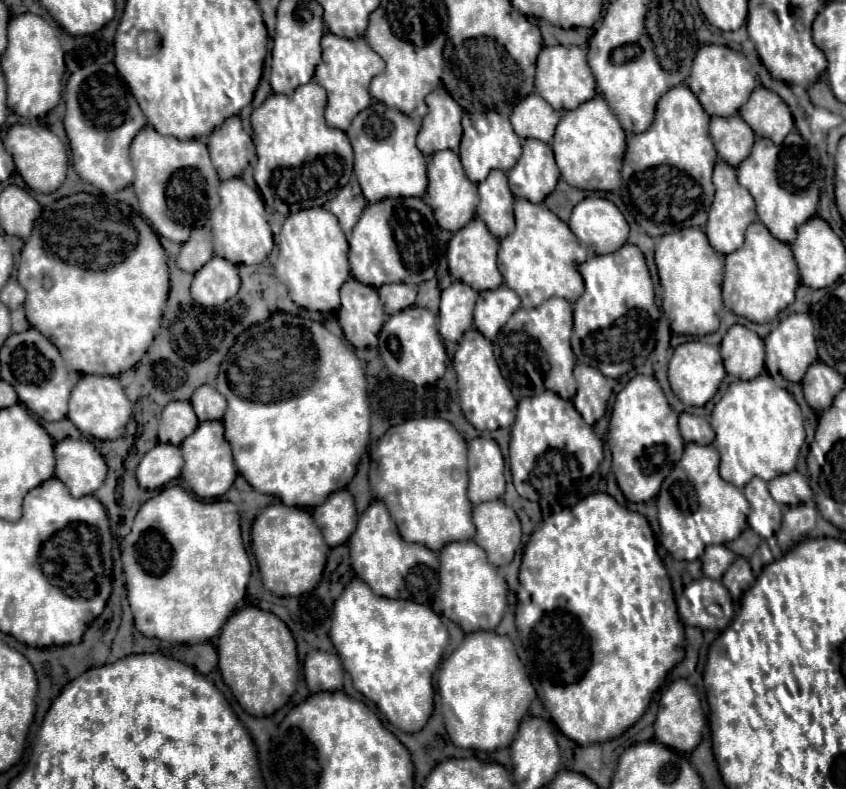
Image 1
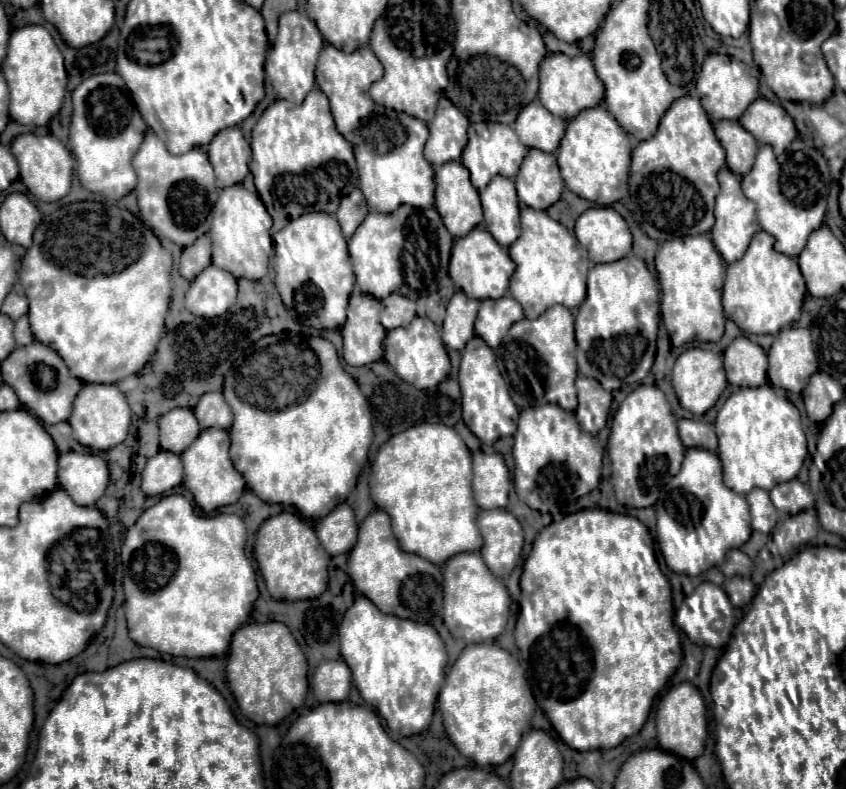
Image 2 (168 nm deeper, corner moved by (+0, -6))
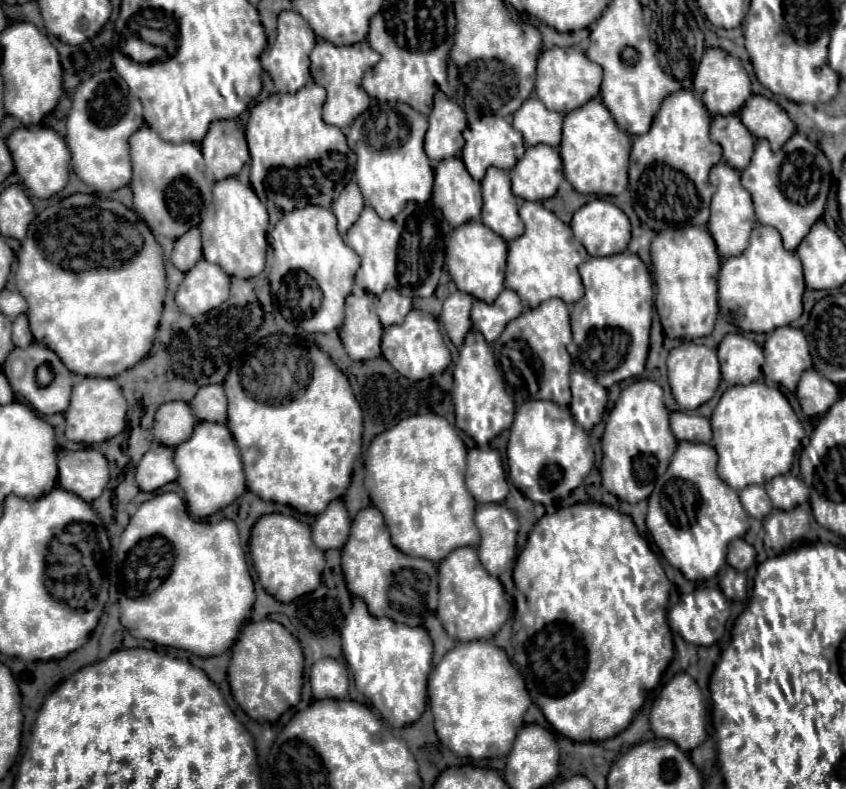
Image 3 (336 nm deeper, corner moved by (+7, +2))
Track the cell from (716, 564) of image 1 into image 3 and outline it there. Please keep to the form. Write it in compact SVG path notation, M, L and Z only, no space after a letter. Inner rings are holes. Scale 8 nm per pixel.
M735 539L729 543L727 551L727 563L735 567L737 571L747 571L756 562L756 551L751 545L747 545L743 539Z

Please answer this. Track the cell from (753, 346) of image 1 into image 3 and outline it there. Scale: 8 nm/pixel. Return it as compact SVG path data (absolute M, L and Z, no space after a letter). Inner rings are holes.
M729 333L719 343L721 375L729 385L745 385L757 381L761 377L763 361L765 359L761 347L741 333Z

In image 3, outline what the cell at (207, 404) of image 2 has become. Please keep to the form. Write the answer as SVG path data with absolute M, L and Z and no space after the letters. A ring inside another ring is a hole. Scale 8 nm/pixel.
M223 385L201 387L189 405L199 421L215 421L215 423L227 421L227 399Z

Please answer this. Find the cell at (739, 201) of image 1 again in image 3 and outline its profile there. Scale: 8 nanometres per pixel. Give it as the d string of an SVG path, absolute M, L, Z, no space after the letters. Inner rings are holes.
M717 163L709 173L709 183L715 187L713 199L711 199L711 219L707 223L709 233L715 239L717 251L721 257L739 255L749 245L749 231L755 227L755 213L751 195L741 187L739 183L739 171L729 167L727 163Z

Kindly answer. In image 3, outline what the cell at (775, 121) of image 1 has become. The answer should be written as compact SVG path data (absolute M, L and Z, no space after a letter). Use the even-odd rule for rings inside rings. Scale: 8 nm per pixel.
M751 95L741 107L739 119L757 139L767 139L773 151L795 133L795 125L781 105L763 95Z

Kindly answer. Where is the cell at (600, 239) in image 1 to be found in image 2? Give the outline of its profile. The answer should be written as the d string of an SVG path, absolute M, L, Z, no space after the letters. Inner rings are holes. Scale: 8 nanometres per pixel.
M592 207L584 211L574 231L592 263L612 263L632 251L628 223L612 207Z

